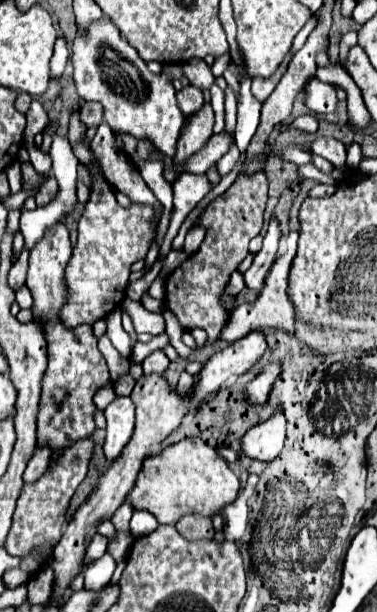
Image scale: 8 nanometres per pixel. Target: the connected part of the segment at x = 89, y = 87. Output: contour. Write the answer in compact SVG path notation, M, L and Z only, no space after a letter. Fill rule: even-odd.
M93 20L87 30L77 28L77 36L71 44L73 80L77 94L83 100L95 100L103 106L103 120L113 132L131 134L137 140L147 138L155 142L155 150L163 150L167 158L175 156L175 144L183 128L185 116L177 106L175 88L171 78L181 78L181 66L165 66L161 74L153 74L147 68L133 46L121 38L121 32L109 20Z

